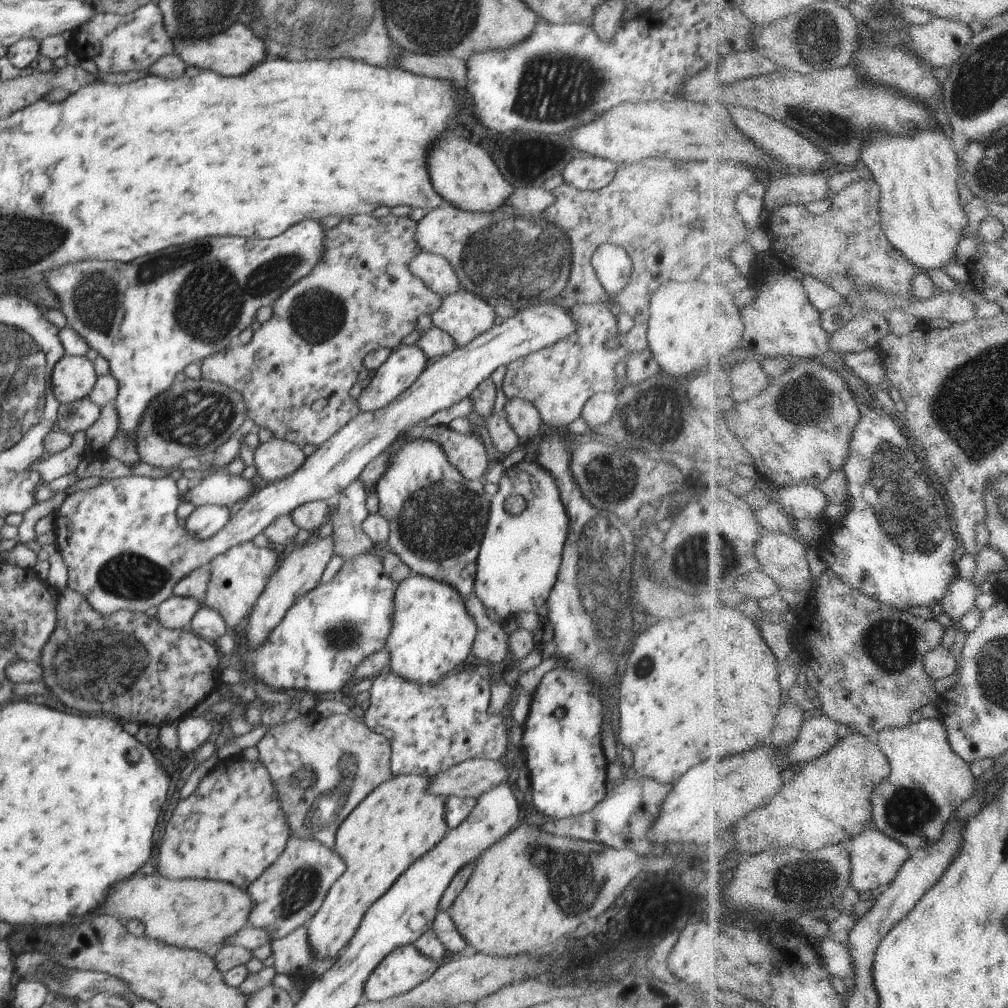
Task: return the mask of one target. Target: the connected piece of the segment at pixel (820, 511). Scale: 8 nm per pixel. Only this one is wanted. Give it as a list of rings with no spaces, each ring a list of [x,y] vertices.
[[[814,485],[781,488],[779,499],[795,520],[802,518],[819,520],[818,516],[824,516],[830,503],[827,494],[820,487]]]

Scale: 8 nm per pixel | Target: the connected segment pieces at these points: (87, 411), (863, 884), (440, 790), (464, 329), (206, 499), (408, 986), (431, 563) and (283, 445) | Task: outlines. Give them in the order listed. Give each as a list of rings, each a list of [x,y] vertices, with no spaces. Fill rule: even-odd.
[[[89,396],[74,403],[61,404],[57,414],[59,429],[69,435],[87,431],[98,422],[101,410]]]
[[[877,826],[864,831],[859,837],[852,841],[852,860],[854,866],[853,881],[851,884],[857,892],[873,892],[880,894],[895,882],[896,877],[903,870],[904,865],[910,860],[914,852],[903,842],[888,836]]]
[[[470,759],[430,778],[428,792],[444,798],[478,799],[491,788],[506,783],[508,776],[507,766],[500,760]]]
[[[464,286],[445,296],[440,308],[431,314],[433,326],[447,332],[458,347],[490,330],[496,317],[495,308],[487,300]]]
[[[226,471],[216,474],[207,472],[198,486],[190,488],[184,496],[181,496],[181,502],[187,499],[196,507],[220,505],[230,508],[236,502],[244,500],[246,496],[252,496],[254,492],[251,472],[244,475],[232,475]]]
[[[412,944],[395,948],[370,973],[363,990],[364,1000],[385,1001],[403,995],[428,980],[440,964]]]
[[[410,439],[388,457],[383,475],[375,484],[379,513],[389,522],[388,544],[410,568],[412,573],[432,577],[452,585],[466,600],[473,592],[479,546],[485,533],[491,495],[483,489],[480,479],[468,480],[447,459],[436,441]]]
[[[270,439],[259,443],[253,452],[254,466],[251,472],[260,474],[262,480],[273,483],[298,470],[305,461],[301,446],[282,439]]]

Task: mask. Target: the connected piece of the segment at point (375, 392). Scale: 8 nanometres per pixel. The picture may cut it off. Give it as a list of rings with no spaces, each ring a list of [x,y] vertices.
[[[416,344],[400,345],[392,350],[384,364],[376,369],[376,373],[370,376],[367,388],[362,389],[357,398],[357,405],[362,412],[374,412],[390,404],[401,392],[404,392],[426,368],[427,357]]]

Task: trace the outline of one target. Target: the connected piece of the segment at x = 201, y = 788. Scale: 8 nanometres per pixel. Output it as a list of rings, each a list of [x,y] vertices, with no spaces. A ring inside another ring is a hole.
[[[241,755],[219,759],[215,767],[200,780],[198,788],[174,808],[158,848],[158,870],[168,880],[212,878],[226,880],[246,891],[280,856],[291,835],[287,816],[267,768],[259,760],[248,761]]]

